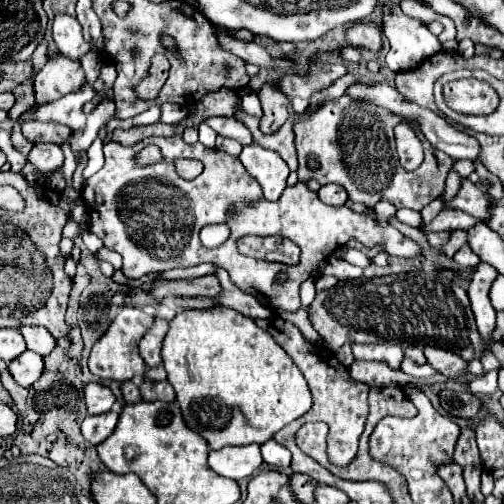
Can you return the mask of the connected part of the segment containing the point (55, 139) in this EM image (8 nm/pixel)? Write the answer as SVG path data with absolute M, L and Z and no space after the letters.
M25 121L23 123L23 135L31 143L39 141L51 141L51 143L67 143L73 135L69 127L61 127L59 123L37 123L37 121Z

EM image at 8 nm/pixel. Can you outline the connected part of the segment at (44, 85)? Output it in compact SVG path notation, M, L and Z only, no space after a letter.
M53 53L33 81L37 103L45 105L53 99L61 99L67 93L79 91L83 81L85 73L81 69L81 63L73 63L73 59L63 59L61 53Z

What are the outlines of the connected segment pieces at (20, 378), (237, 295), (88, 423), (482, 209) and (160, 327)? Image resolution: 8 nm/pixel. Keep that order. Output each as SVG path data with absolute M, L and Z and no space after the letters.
M25 351L9 363L9 373L21 387L31 387L43 373L43 357L33 351Z
M218 268L216 276L219 277L219 283L221 283L221 295L217 295L217 303L219 305L225 305L229 309L235 309L247 317L259 317L259 319L267 319L271 315L269 309L265 309L255 297L251 297L249 293L241 291L237 285L233 285L233 281L229 279L229 275Z
M109 411L109 413L103 413L103 415L93 415L93 417L85 417L85 421L81 423L81 433L83 437L93 443L93 445L99 445L103 443L115 429L117 425L117 413L115 411Z
M461 179L461 187L459 187L457 195L451 201L447 201L445 207L463 211L480 221L483 221L489 215L489 199L481 191L481 187L477 187L469 179Z
M155 317L153 327L141 339L139 349L141 349L141 357L143 357L147 367L155 367L155 365L161 363L161 343L165 339L167 329L169 329L169 321L165 321L161 317Z

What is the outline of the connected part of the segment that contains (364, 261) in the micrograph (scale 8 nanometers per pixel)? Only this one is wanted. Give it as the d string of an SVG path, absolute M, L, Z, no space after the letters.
M353 249L353 251L347 251L347 253L345 253L345 259L347 259L351 265L363 267L363 269L365 269L365 267L371 263L371 259L369 259L365 253L361 253L361 251L355 251L355 249Z

